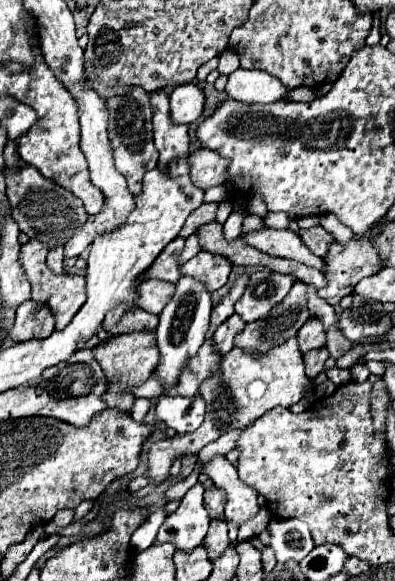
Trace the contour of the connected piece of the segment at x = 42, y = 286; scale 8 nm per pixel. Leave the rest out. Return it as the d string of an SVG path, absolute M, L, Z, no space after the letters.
M27 241L25 245L21 245L21 253L19 253L19 261L21 267L31 283L31 299L35 299L35 303L43 303L45 307L51 307L51 313L55 315L55 329L65 329L65 325L73 319L73 315L81 309L81 305L85 303L85 277L81 275L53 275L49 271L49 267L45 265L45 257L47 257L47 247L43 247L43 243L37 241Z

